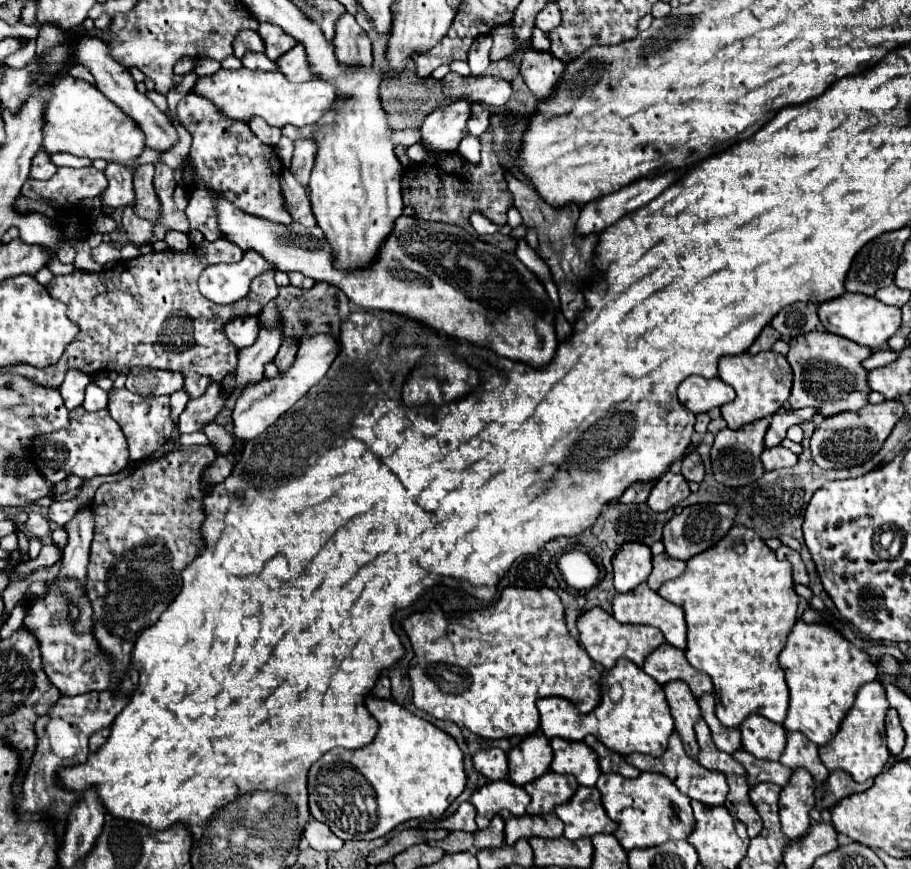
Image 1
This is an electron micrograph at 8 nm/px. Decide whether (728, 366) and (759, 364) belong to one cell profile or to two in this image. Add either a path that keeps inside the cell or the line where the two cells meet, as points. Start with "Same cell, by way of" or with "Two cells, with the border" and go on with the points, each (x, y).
Same cell, by way of (754, 377)

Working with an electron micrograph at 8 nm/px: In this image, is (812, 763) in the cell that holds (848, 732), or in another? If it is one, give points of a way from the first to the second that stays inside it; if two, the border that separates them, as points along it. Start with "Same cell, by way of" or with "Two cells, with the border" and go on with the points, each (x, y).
Two cells, with the border (818, 746), (819, 757), (821, 758), (823, 765), (825, 765), (825, 767), (830, 772)

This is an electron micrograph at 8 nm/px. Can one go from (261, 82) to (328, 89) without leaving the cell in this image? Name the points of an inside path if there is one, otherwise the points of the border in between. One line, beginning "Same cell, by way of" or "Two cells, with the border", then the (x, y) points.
Same cell, by way of (294, 97)

